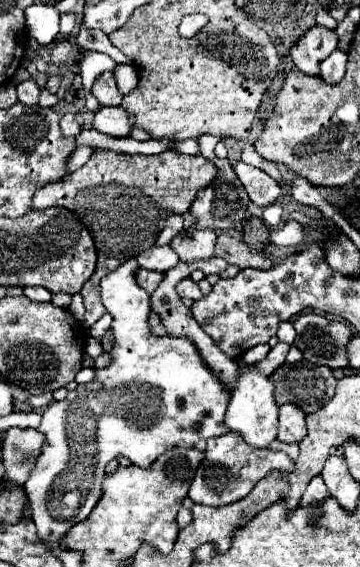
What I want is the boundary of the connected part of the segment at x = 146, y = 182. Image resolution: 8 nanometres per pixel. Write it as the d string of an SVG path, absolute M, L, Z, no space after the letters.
M97 151L81 169L69 173L63 183L51 183L49 187L37 191L37 197L33 197L33 209L59 205L75 211L77 199L77 215L85 215L85 225L93 235L97 247L97 269L81 289L87 309L83 323L87 327L91 327L105 313L99 281L133 255L153 247L165 223L165 215L169 215L169 211L183 215L197 197L197 191L213 181L213 175L215 165L205 157L191 157L175 151L165 151L159 155Z

